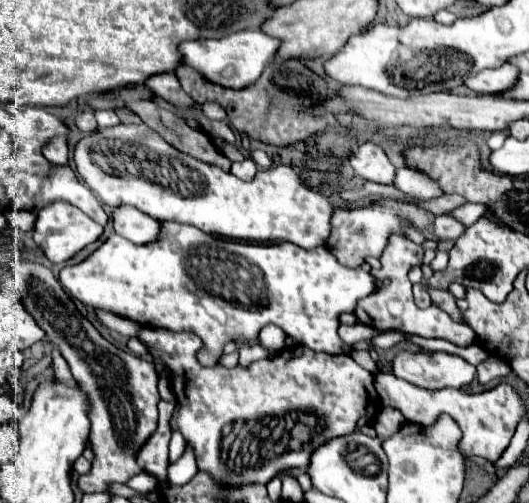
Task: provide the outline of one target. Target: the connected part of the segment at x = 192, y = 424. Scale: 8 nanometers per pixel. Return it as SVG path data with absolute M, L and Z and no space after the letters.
M140 328L138 340L148 348L148 352L162 360L170 368L172 390L178 400L178 410L172 414L170 428L178 430L186 446L194 450L198 472L206 472L222 486L240 484L268 484L274 476L282 476L294 468L306 468L310 462L310 452L332 440L334 436L344 436L356 430L358 418L368 414L368 390L362 376L372 376L368 370L358 366L350 356L330 356L324 352L314 352L306 346L294 346L282 350L274 358L252 362L250 366L224 368L216 364L214 368L200 366L196 354L202 350L202 340L190 332L170 332L164 328Z

